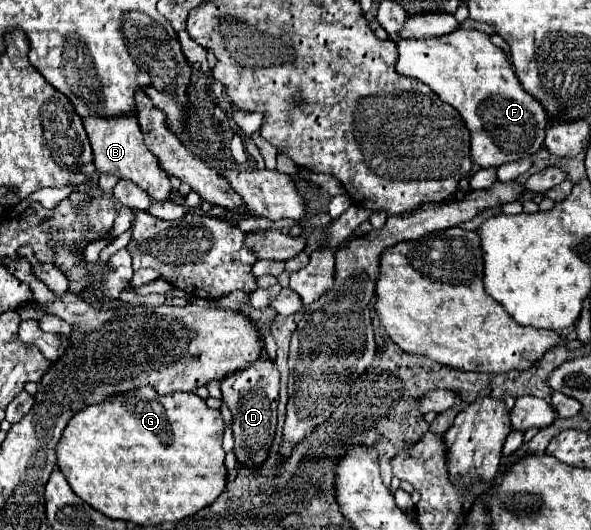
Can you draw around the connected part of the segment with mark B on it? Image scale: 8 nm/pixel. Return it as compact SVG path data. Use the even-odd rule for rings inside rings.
M88 116L84 120L84 128L88 132L88 138L90 138L90 144L94 150L94 164L96 164L98 174L112 174L118 178L132 180L136 186L146 190L150 200L154 200L154 202L164 202L170 198L170 192L172 192L170 178L160 168L158 158L146 148L140 124L138 124L138 120L134 120L134 116L132 118L120 116L114 120Z

